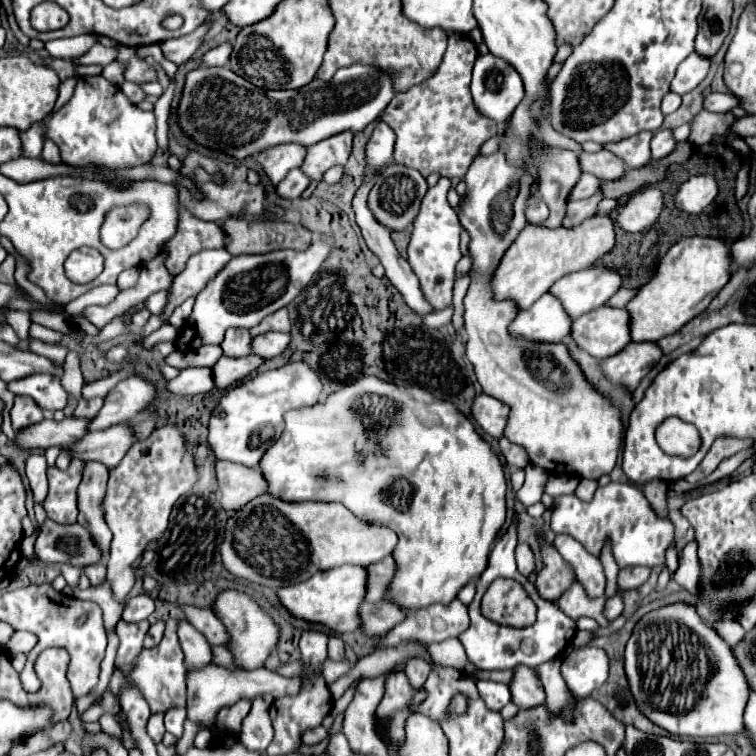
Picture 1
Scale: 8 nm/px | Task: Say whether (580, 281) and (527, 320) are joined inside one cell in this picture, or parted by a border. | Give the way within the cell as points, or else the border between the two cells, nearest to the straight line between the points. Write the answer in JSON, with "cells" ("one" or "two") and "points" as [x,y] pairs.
{"cells":"two","points":[[549,292],[553,293],[557,297],[557,300],[561,301],[561,306],[564,306],[565,312],[568,312],[569,318],[573,320]]}

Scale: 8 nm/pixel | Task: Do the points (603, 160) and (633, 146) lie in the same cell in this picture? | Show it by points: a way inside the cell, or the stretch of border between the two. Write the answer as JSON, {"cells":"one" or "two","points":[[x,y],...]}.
{"cells":"two","points":[[604,149],[611,151],[614,155],[617,155],[617,158],[624,160],[625,166],[628,166],[629,169]]}

